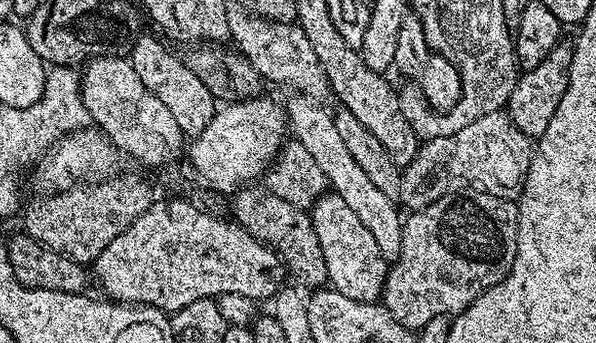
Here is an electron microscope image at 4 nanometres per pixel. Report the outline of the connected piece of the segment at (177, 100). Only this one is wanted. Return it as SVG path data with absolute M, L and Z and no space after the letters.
M137 36L136 40L132 42L130 60L134 70L146 87L158 99L162 99L163 105L167 106L167 110L174 115L180 130L189 138L197 137L199 133L206 131L206 123L210 123L210 119L214 119L218 108L216 96L212 94L210 87L206 87L206 83L202 83L202 79L198 79L198 75L194 75L194 71L190 71L185 60L180 58L179 61L167 49L169 46L163 40L160 42L154 37L144 36Z

